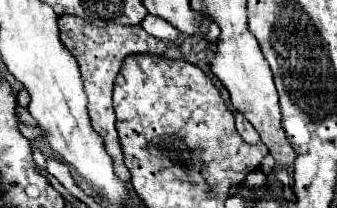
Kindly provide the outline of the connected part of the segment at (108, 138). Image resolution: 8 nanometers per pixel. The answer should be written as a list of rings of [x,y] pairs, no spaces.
[[[60,16],[58,18],[58,28],[60,28],[62,44],[78,60],[84,90],[86,90],[86,96],[88,96],[88,112],[90,112],[92,126],[94,126],[96,132],[102,134],[104,144],[106,144],[110,156],[114,158],[116,175],[120,180],[128,182],[131,175],[128,168],[124,166],[122,148],[120,148],[120,142],[118,142],[116,126],[114,126],[116,124],[116,116],[114,116],[114,108],[112,108],[114,78],[118,76],[126,56],[130,56],[130,54],[160,54],[160,56],[164,56],[166,42],[146,34],[142,26],[106,26],[106,28],[98,28],[98,26],[86,22],[78,16]]]

